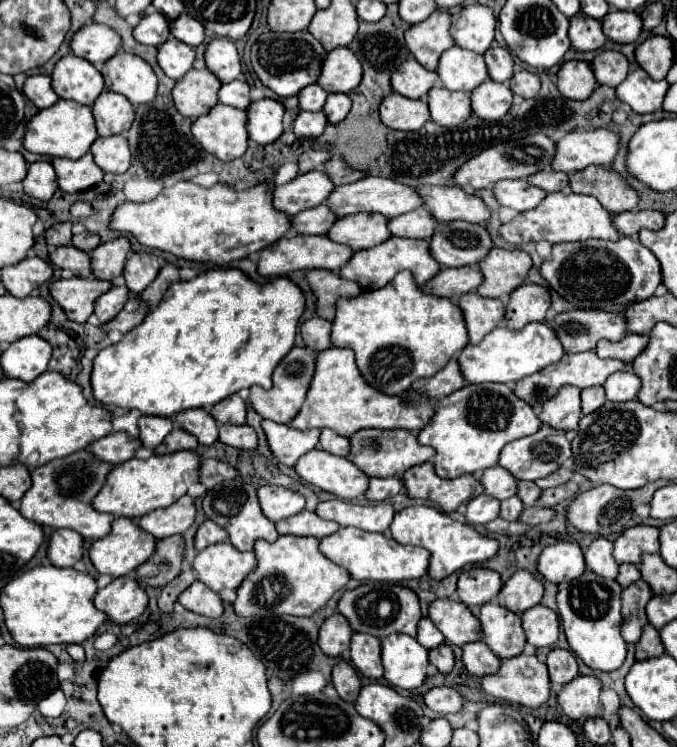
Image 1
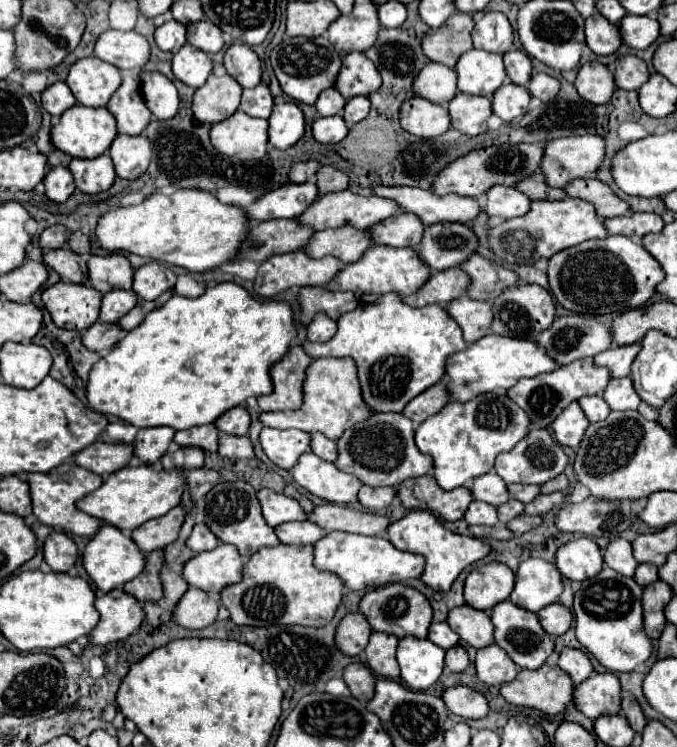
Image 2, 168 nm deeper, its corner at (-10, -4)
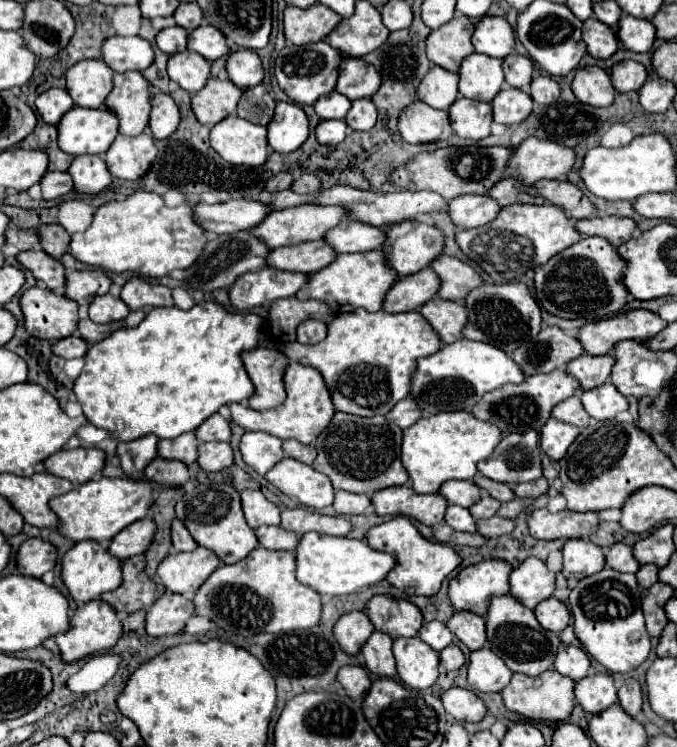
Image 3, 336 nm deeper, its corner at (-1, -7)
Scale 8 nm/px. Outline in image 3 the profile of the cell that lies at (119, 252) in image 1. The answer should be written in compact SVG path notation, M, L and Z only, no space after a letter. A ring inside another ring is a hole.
M69 270L67 272L67 290L65 296L89 304L93 296L107 294L111 288L111 278L103 270Z

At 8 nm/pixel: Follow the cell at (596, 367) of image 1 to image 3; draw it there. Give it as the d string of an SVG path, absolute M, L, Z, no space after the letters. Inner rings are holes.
M557 370L557 372L549 372L549 374L535 374L525 378L521 384L505 384L493 392L487 392L477 406L473 408L473 414L481 420L493 420L493 424L497 424L503 434L511 434L511 432L527 432L527 430L541 430L543 424L549 420L551 410L575 396L577 392L581 392L581 384L577 378L573 378L571 374L567 374L565 370Z

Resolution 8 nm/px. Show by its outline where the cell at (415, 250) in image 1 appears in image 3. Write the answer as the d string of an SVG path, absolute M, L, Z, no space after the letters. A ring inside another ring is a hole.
M361 252L361 254L341 254L335 258L333 264L329 264L325 270L319 270L311 274L305 288L301 288L295 296L299 300L317 298L339 310L337 306L353 306L353 308L365 308L369 312L381 310L385 296L389 288L397 282L399 274L389 266L389 260L385 252Z

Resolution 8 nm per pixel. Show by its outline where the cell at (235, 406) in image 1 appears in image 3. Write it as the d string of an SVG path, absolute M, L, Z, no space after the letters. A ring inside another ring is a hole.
M217 412L213 416L209 416L199 428L197 428L197 438L203 442L211 442L211 440L219 440L219 442L229 442L231 440L231 426L229 422Z

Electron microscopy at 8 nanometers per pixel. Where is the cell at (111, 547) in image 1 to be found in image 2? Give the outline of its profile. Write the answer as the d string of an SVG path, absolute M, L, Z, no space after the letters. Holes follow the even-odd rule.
M102 525L86 545L82 555L82 565L90 575L90 579L94 581L96 589L108 593L112 589L122 587L126 581L132 581L134 577L138 577L138 573L144 567L144 553L140 553L136 543L130 537L126 537L122 531L118 531L112 525Z

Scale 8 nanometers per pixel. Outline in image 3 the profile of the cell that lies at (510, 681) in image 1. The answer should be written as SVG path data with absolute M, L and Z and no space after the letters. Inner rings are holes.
M543 672L541 676L525 676L525 674L513 674L511 682L507 688L501 690L501 698L503 704L517 714L523 714L529 720L551 720L551 722L559 722L559 720L567 720L573 706L575 706L575 696L573 696L573 680L569 680L567 676L561 676L559 672Z

